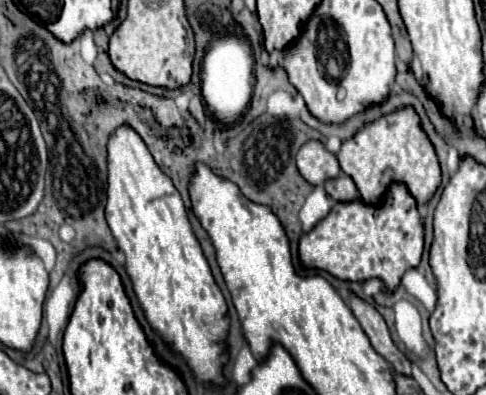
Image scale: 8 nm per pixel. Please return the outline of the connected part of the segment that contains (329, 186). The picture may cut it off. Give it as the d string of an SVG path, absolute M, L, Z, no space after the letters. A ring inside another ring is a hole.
M343 172L339 176L335 176L335 178L329 178L325 182L325 190L337 202L349 202L349 200L359 198L359 190L357 190L355 182Z

